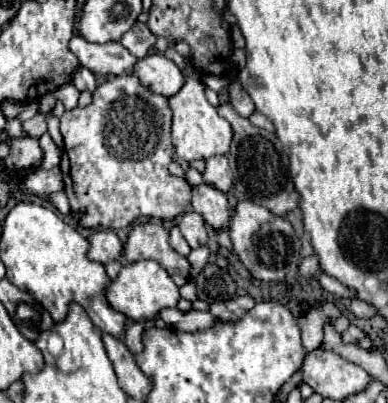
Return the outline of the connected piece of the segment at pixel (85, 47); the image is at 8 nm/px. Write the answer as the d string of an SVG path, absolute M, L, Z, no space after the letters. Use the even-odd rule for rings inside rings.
M77 35L71 39L69 49L79 57L81 65L101 75L121 75L131 73L137 57L131 55L121 43L111 41L105 45L89 43L85 37Z

